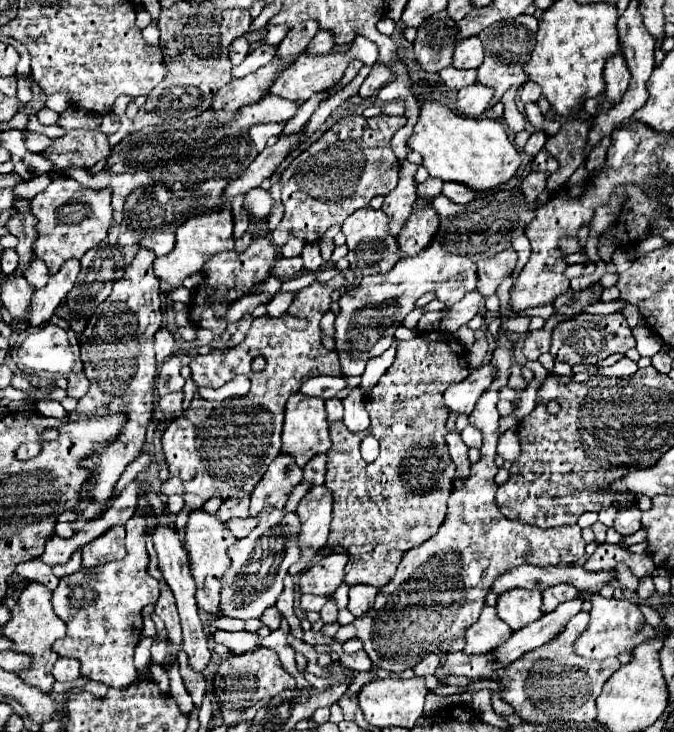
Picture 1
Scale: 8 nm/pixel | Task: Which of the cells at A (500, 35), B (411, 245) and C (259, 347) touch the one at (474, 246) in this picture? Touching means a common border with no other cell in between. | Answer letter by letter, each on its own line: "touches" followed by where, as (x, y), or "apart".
A: apart
B: touches (432, 238)
C: touches (338, 362)

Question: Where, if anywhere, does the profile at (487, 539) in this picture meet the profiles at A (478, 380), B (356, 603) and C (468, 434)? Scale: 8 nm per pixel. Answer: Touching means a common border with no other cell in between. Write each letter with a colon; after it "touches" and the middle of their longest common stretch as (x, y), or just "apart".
A: touches (485, 389)
B: touches (370, 606)
C: touches (480, 431)

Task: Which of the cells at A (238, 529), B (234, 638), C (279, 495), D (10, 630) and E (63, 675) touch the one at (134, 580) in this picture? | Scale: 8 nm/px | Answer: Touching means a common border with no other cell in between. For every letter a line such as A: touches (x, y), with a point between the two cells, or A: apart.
A: apart
B: apart
C: apart
D: touches (59, 639)
E: touches (76, 659)

